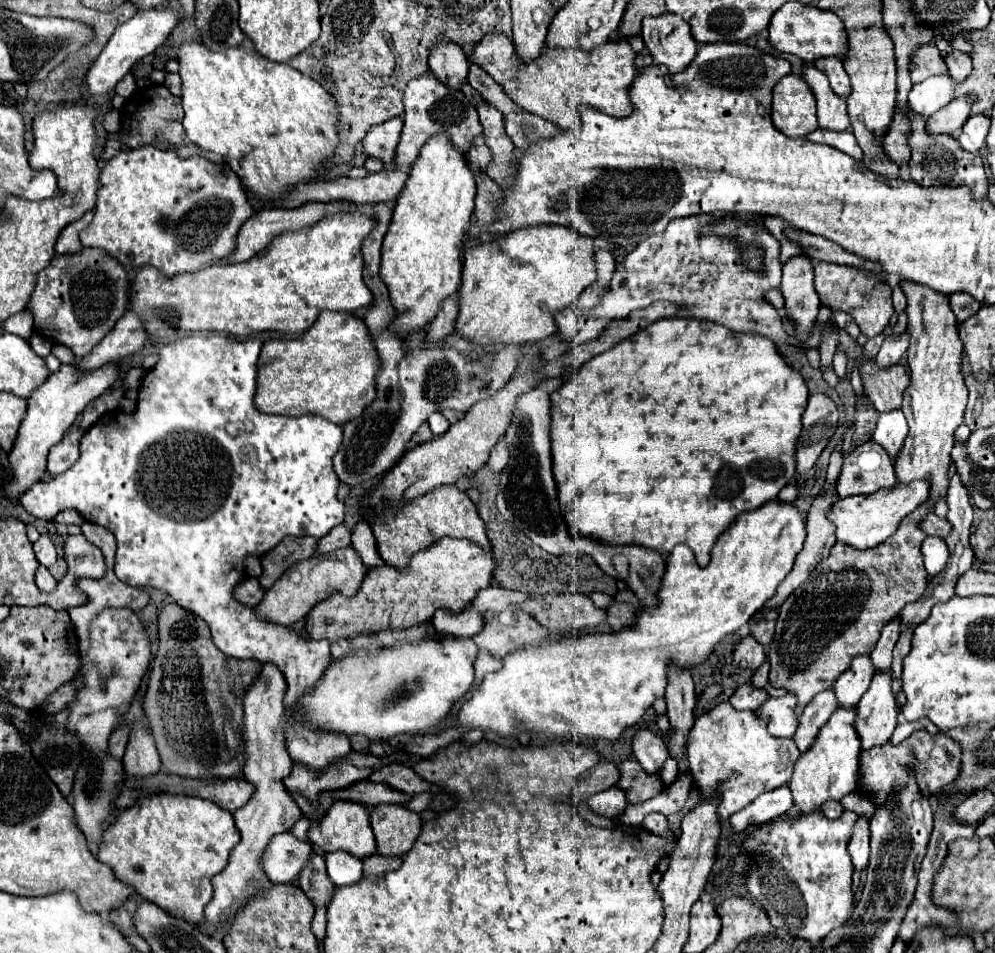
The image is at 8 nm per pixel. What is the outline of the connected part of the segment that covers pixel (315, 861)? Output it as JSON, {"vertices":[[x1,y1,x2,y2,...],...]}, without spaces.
{"vertices":[[312,854,304,870,298,874,298,886,314,906,326,906,334,894,334,886,326,874,326,864,320,854]]}

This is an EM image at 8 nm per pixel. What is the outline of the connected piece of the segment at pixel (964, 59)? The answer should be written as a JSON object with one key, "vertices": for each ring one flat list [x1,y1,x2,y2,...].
{"vertices":[[952,50,950,54,946,54,944,62,946,62,948,72,952,74,952,78,956,78,956,82,962,82,972,70,970,56,966,52,960,52,960,50]]}

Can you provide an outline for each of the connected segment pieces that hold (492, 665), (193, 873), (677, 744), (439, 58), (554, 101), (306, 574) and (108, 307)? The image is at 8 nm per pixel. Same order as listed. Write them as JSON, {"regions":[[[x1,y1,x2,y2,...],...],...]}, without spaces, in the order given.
{"regions":[[[512,594,512,596,504,598,504,602,510,604,506,610,502,610,502,612,486,610,486,612,484,612,484,616,486,616,486,626,484,626,484,630,482,630,480,634,474,636,474,642,478,644,478,658,476,658,476,662,474,662,476,684,482,682,484,674,488,674,490,670,498,670,498,668,502,666,502,658,504,658,508,652,512,652,512,650,516,650,516,648,520,648,520,646,524,646,524,644,540,644,542,640,548,638,544,626,540,626,532,616,528,616,528,614,522,612,520,608,516,608,516,604,520,604,522,600,526,600,524,594,522,594,522,598,518,598,516,594]],[[158,794,152,798,142,798,136,806,118,812,116,822,104,830,104,846,100,846,98,860,108,864,114,876,120,882,130,884,140,898,158,904,162,910,176,918,202,926,206,924,204,908,212,900,214,892,212,878,226,868,228,852,232,852,238,842,240,834,234,818,224,808,202,798]],[[670,668,666,704,668,704,668,720,670,720,670,728,672,728,668,750,670,750,670,758,674,758,680,764,686,754,688,736,694,728,692,712,696,706,696,690,694,690,690,672]],[[438,40,428,56,430,70,446,84,460,88,468,76,468,58,458,44,450,40]],[[488,32,476,44,470,60,482,66,504,88,512,102,544,120,550,120,552,124,558,124,560,128,580,126,578,106,582,104,594,106,612,116,626,116,632,110,626,90,636,78,636,52,616,34,592,50,544,48,538,58,520,62,516,60,514,42,508,36]],[[348,546,348,548,340,548,334,554,326,556,326,554,318,554,312,556,308,560,300,560,296,562,296,566,288,568,278,580,276,584,266,592,264,602,260,602,260,606,256,608,256,612,266,618,268,622,276,622,276,624,294,624,302,618,308,616,308,612,322,600,326,600,332,592,340,590,342,594,356,594,360,590,360,584,366,576,368,568,362,562,362,558,358,556,358,552]],[[96,248,76,254,58,254,36,274,36,286,26,310,34,316,34,328,44,338,64,344,76,358,84,358,114,328,130,302,130,274,116,260]]]}

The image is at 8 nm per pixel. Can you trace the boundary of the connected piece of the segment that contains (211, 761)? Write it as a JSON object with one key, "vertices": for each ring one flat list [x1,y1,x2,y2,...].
{"vertices":[[176,602,164,606,164,610,160,612,158,634,160,634,160,644,154,664,150,668,152,672,148,678,148,690,144,698,144,712,152,724,152,736,156,740,162,766,172,774,202,778,202,780,238,776,238,772,244,766,244,754,240,754,238,758,230,758,224,746,224,704,228,704,236,726,242,728,242,718,244,718,242,696,246,688,252,684,252,680,258,676,262,664,258,660,240,660,220,652,210,638,208,624,194,612,178,606]]}

